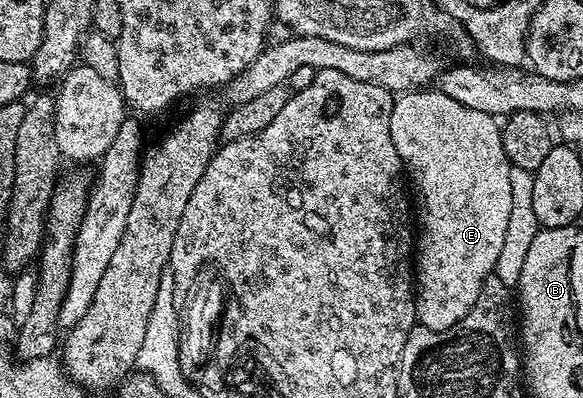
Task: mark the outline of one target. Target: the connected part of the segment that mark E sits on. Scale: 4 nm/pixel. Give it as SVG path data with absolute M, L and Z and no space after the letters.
M414 90L398 95L393 102L391 118L391 142L395 142L395 150L399 154L402 165L413 175L413 184L421 195L421 224L419 220L419 235L415 240L415 299L417 302L417 324L427 330L447 330L459 323L475 306L475 298L479 298L479 290L485 279L493 275L493 267L499 258L499 249L503 246L503 238L507 234L507 218L511 218L511 167L507 154L503 150L501 129L498 121L492 115L482 110L471 110L460 102L447 97L443 92L432 90Z

